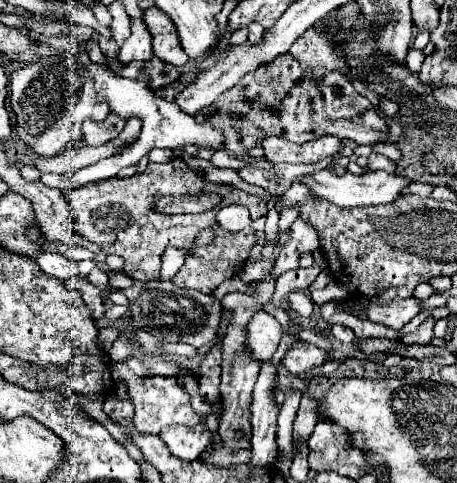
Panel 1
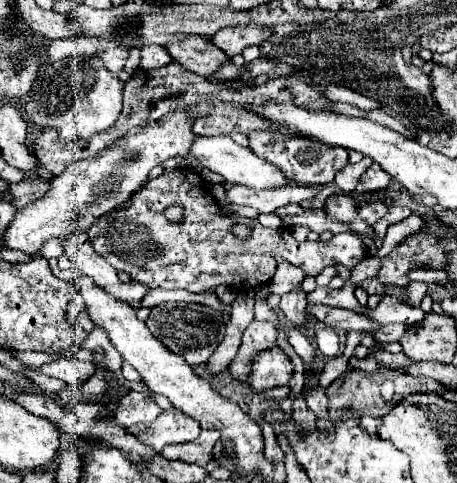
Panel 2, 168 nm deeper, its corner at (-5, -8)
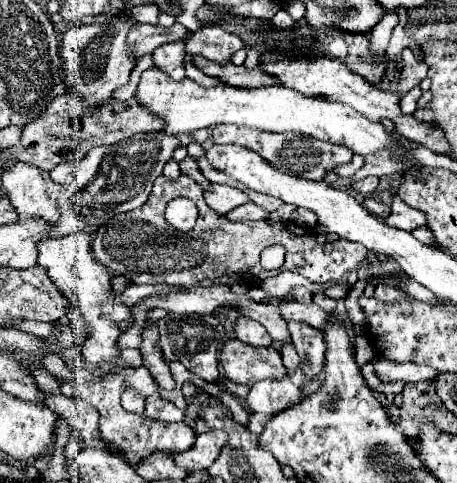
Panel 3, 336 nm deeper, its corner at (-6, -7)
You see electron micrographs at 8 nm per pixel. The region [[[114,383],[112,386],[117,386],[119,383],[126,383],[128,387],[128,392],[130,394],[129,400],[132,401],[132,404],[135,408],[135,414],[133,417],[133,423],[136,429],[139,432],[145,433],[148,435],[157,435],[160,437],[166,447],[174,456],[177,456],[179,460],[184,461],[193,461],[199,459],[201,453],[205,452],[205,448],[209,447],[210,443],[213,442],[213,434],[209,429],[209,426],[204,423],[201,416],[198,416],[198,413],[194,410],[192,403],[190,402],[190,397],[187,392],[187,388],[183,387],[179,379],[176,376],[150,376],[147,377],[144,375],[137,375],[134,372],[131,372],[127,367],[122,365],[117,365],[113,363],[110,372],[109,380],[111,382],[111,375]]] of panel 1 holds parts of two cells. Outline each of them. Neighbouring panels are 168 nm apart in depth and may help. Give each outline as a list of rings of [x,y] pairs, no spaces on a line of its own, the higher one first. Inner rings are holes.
[[[113,363],[110,372],[109,380],[111,382],[111,375],[114,383],[112,386],[117,386],[119,383],[126,383],[128,392],[130,394],[129,400],[135,408],[133,423],[139,432],[148,435],[157,435],[165,427],[171,425],[186,425],[197,426],[203,421],[201,416],[194,410],[187,388],[183,387],[176,376],[150,376],[137,375],[131,372],[127,367]]]
[[[204,421],[197,426],[171,425],[157,434],[166,447],[179,460],[193,461],[199,459],[205,448],[213,442],[213,434]]]

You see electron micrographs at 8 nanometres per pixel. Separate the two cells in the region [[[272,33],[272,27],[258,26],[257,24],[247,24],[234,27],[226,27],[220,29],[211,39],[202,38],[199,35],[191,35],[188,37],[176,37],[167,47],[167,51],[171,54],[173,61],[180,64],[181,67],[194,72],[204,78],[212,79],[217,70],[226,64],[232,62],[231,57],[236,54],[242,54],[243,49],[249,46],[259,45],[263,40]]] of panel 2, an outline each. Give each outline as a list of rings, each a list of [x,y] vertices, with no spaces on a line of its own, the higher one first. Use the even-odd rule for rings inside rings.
[[[247,24],[220,29],[210,39],[228,57],[242,54],[243,49],[259,45],[272,33],[272,27]]]
[[[199,35],[176,37],[166,47],[173,61],[179,63],[188,72],[194,72],[208,79],[212,79],[223,64],[232,62],[231,57],[226,56],[223,50],[211,44],[210,39]]]

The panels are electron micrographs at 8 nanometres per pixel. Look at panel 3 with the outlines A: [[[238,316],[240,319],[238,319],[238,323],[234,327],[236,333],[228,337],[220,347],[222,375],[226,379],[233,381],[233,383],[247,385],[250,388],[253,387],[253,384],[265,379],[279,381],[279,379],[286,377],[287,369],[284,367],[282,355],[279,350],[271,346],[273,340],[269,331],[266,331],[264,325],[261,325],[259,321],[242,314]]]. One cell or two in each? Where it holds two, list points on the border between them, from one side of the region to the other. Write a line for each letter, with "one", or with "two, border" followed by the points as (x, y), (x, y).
A: two, border (232, 336), (247, 344), (270, 346)

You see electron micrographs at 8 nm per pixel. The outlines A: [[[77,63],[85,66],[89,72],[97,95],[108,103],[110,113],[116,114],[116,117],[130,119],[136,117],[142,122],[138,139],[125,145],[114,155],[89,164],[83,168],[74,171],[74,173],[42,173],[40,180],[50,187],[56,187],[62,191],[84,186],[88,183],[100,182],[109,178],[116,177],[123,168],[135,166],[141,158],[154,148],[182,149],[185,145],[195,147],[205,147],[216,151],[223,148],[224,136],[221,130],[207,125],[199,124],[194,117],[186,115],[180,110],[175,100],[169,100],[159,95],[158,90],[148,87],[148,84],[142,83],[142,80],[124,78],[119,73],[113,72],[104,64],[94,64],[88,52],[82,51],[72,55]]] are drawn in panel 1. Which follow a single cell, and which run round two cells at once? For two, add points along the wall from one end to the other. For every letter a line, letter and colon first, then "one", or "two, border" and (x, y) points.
A: one

